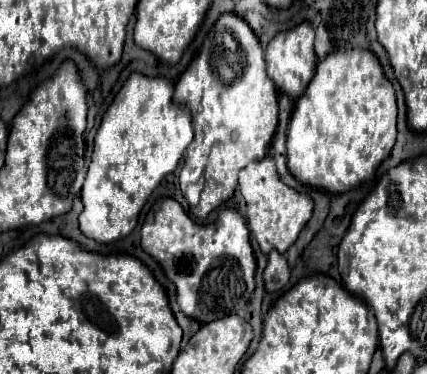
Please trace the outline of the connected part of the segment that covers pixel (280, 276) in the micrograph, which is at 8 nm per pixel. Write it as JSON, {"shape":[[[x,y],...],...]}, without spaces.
{"shape":[[[272,249],[268,253],[268,265],[264,269],[264,285],[270,293],[282,291],[288,285],[290,279],[290,271],[288,271],[288,263],[284,259],[282,253],[278,253],[276,249]]]}

